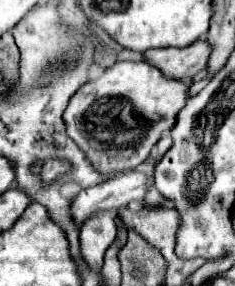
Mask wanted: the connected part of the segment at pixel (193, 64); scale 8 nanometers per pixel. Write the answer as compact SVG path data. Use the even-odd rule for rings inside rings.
M205 38L185 48L157 48L145 52L147 62L161 68L165 76L185 78L185 82L191 82L193 76L207 66L209 56L211 56L211 44Z

